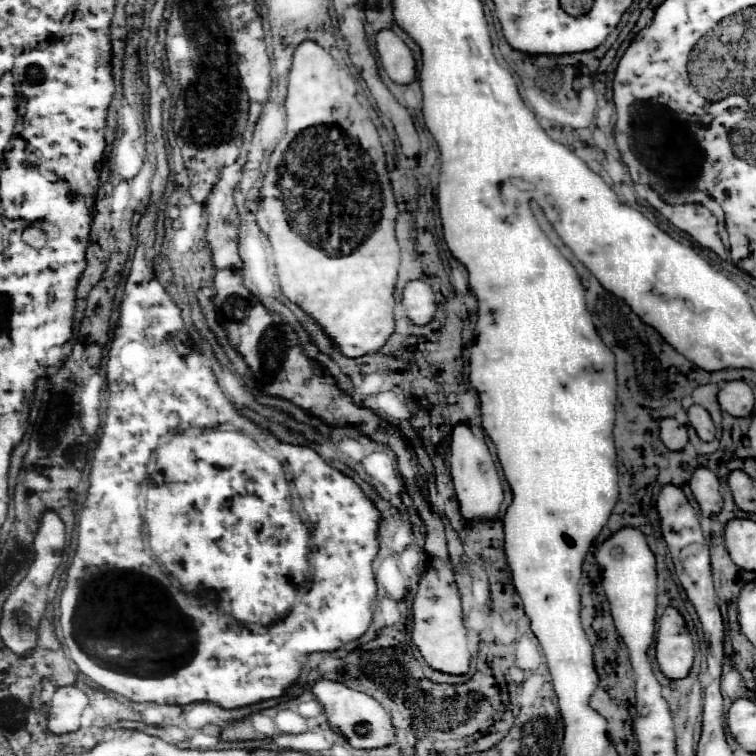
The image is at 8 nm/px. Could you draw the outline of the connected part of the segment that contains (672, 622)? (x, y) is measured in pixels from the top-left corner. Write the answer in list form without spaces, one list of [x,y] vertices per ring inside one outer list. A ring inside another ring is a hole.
[[[667,608],[657,630],[657,664],[669,680],[685,678],[693,666],[693,640],[685,628],[685,620],[675,608]]]

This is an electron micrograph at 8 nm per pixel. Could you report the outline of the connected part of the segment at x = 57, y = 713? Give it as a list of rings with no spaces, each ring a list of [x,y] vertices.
[[[77,686],[57,688],[47,714],[47,730],[53,734],[75,732],[79,728],[79,720],[87,704],[89,698],[81,688]]]

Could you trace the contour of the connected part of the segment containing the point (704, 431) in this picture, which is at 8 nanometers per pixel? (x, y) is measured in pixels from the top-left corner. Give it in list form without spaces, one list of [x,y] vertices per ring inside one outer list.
[[[693,404],[691,408],[685,410],[685,414],[687,414],[687,424],[695,428],[695,432],[697,432],[697,436],[701,440],[711,442],[715,438],[715,426],[713,426],[711,416],[707,414],[707,410],[703,410],[701,406]]]

